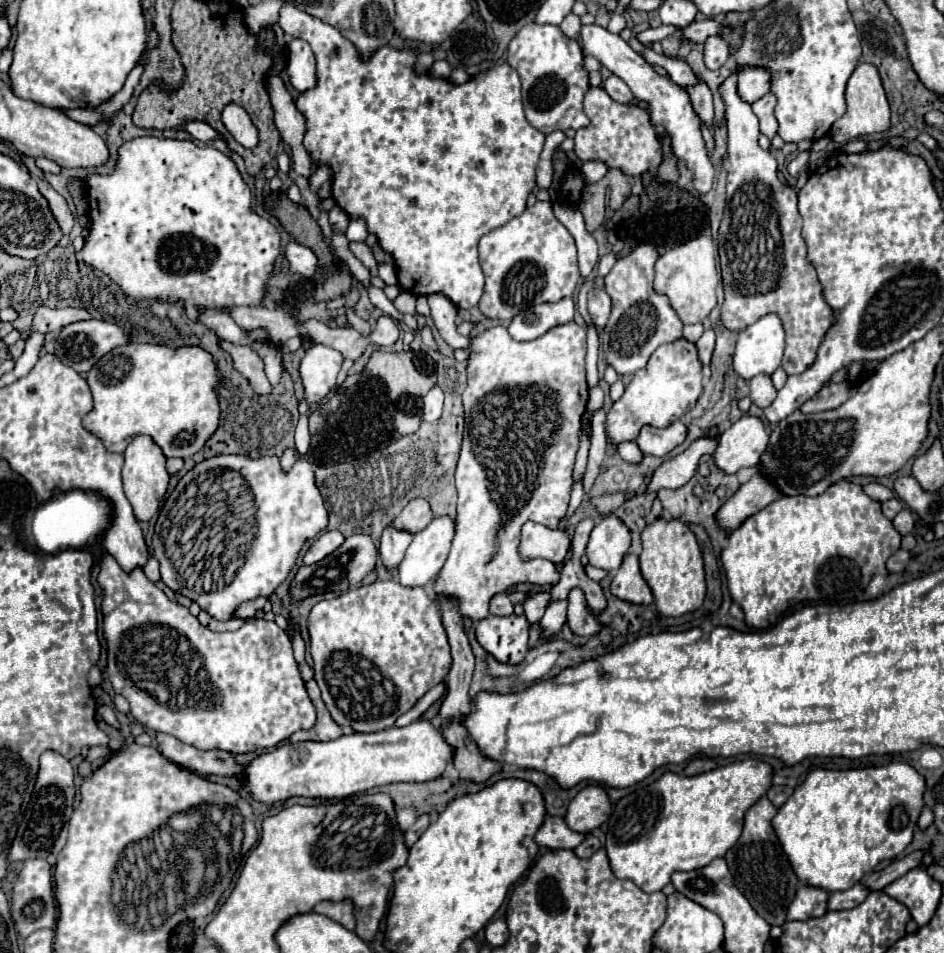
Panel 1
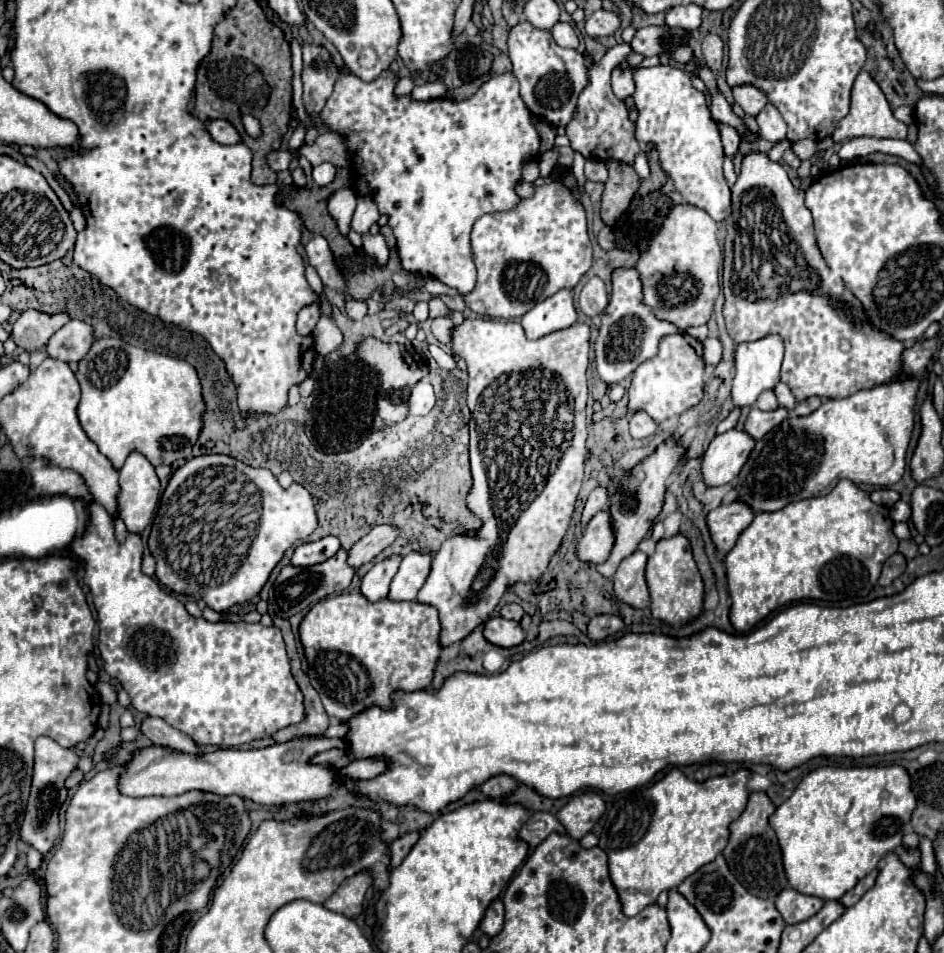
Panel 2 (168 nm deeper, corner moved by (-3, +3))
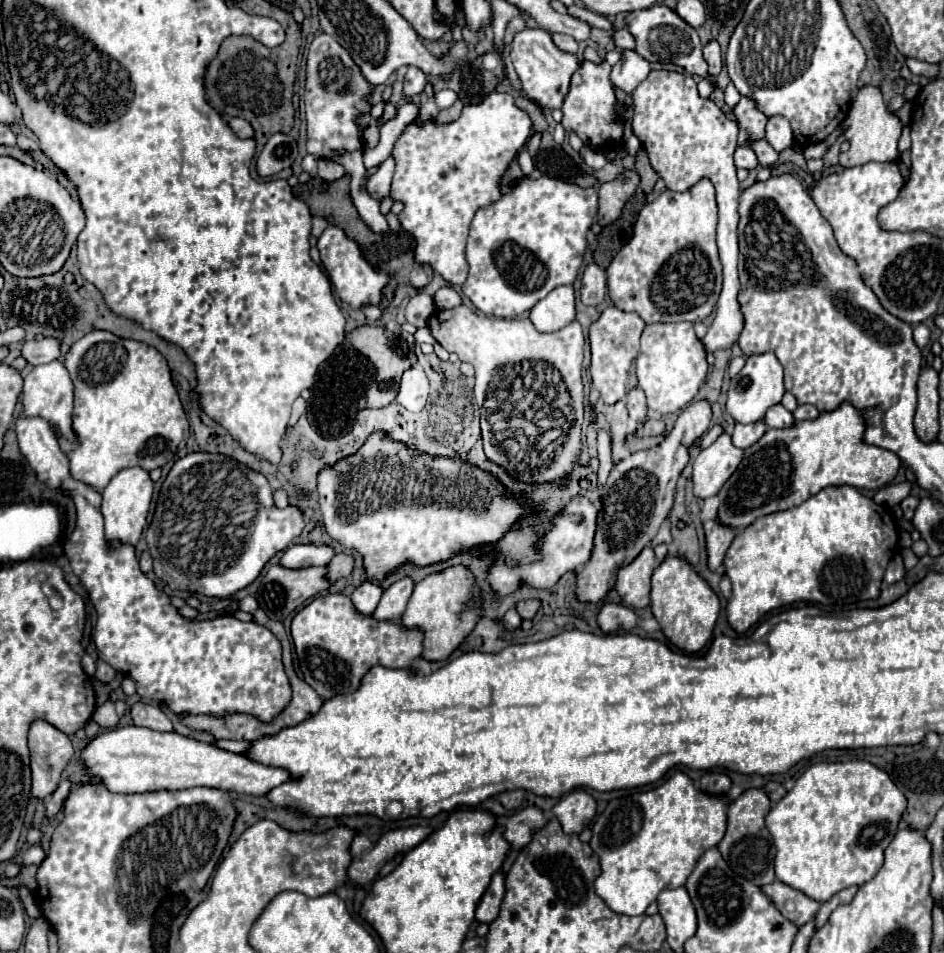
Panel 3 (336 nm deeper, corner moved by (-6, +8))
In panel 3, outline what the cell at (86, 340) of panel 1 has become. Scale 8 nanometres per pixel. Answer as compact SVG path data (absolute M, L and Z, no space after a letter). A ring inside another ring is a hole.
M39 339L39 341L25 341L21 347L21 357L29 365L43 365L53 359L61 359L59 341L57 339Z

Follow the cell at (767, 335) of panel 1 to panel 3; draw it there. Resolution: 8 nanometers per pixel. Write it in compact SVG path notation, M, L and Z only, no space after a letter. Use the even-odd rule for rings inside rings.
M763 353L763 355L751 355L747 357L745 367L737 377L731 379L731 387L727 393L727 413L737 421L737 423L757 423L765 417L765 411L783 399L783 367L777 361L773 353Z

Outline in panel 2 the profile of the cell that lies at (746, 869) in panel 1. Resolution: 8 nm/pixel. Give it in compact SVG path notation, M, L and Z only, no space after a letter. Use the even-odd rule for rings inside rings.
M752 792L742 816L730 824L730 842L724 848L724 858L730 866L730 870L734 872L736 880L750 894L754 894L758 898L766 898L766 900L774 900L774 896L778 896L778 892L790 888L784 866L782 866L782 852L780 852L778 838L776 838L772 826L768 824L768 818L772 816L774 810L776 810L776 806L772 804L772 800L768 798L766 792Z

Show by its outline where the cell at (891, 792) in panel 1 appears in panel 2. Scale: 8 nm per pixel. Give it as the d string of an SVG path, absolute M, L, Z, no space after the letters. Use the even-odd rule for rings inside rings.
M870 766L870 768L820 768L816 772L810 772L792 792L792 796L776 808L776 812L770 816L770 826L774 828L776 836L778 836L778 844L782 848L782 862L784 862L784 870L788 876L788 882L794 890L802 892L802 894L810 894L810 896L818 896L822 900L838 900L842 898L850 888L856 886L858 880L862 880L866 874L870 874L878 862L882 860L882 856L886 856L886 852L892 852L896 846L902 844L902 838L906 834L906 828L910 828L910 816L914 812L914 792L910 788L910 774L906 772L904 766Z

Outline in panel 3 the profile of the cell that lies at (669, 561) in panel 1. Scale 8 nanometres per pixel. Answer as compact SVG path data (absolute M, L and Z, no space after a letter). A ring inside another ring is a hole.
M681 557L663 561L653 573L651 587L651 609L665 637L685 653L699 653L713 635L713 627L719 615L717 593Z

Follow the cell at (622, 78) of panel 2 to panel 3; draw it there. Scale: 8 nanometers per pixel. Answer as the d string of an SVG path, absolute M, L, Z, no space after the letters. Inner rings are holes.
M623 51L617 65L611 69L611 81L615 87L625 93L633 93L633 89L647 79L651 65L639 57L635 51Z

